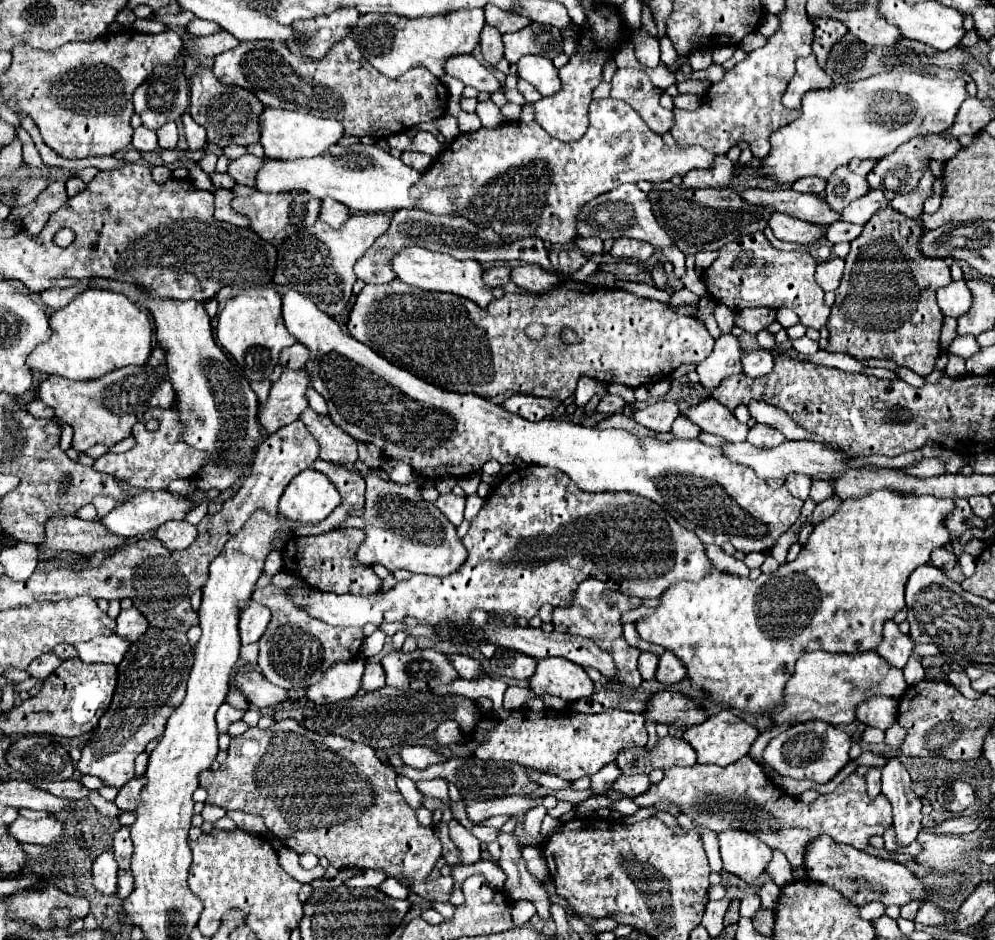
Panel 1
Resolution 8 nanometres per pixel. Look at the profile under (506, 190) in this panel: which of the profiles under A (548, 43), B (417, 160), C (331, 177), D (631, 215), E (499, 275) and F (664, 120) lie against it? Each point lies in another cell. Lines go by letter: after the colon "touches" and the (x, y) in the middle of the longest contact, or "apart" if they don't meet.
A: apart
B: touches (427, 167)
C: touches (434, 189)
D: touches (598, 196)
E: apart
F: touches (637, 114)

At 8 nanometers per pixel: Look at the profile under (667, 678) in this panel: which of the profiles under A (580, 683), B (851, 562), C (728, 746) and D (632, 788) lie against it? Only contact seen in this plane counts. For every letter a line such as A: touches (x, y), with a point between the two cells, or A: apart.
A: apart
B: touches (679, 660)
C: apart
D: apart

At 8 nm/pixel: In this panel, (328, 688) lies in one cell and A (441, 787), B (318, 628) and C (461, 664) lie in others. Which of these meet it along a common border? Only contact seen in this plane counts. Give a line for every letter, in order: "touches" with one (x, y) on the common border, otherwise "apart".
A: apart
B: touches (327, 667)
C: apart

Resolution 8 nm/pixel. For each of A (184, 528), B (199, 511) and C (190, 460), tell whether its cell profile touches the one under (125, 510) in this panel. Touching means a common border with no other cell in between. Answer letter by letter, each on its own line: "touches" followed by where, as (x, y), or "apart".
A: touches (166, 522)
B: touches (189, 510)
C: touches (156, 490)

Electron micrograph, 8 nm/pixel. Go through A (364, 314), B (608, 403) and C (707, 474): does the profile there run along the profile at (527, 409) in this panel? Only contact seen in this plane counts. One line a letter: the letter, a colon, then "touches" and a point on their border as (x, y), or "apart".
A: touches (533, 396)
B: apart
C: touches (522, 416)

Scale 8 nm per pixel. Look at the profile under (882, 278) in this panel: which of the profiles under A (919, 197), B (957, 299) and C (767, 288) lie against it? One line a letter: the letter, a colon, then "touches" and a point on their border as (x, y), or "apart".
A: touches (903, 214)
B: touches (937, 301)
C: touches (828, 316)

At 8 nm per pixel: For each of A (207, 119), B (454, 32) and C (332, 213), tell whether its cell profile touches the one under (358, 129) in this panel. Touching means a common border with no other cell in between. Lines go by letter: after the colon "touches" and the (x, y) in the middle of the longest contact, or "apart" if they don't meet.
A: touches (236, 86)
B: touches (381, 72)
C: apart

